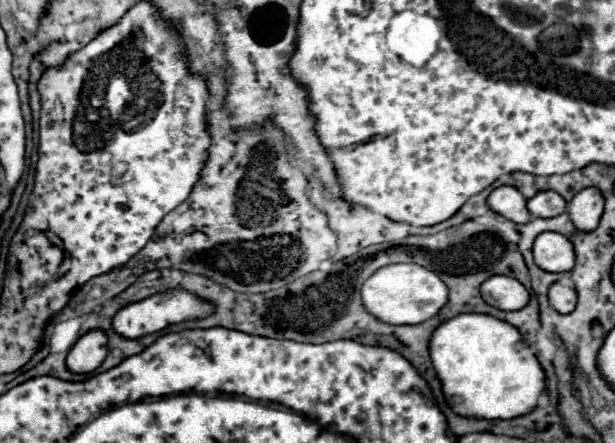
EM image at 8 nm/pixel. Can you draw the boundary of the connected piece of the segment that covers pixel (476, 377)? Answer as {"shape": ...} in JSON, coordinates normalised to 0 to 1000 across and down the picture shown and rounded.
{"shape":[[[750,709],[717,727],[701,754],[698,808],[730,921],[756,944],[841,944],[860,930],[886,880],[883,831],[857,767],[841,740],[802,713]]]}

